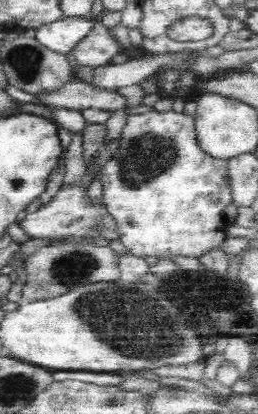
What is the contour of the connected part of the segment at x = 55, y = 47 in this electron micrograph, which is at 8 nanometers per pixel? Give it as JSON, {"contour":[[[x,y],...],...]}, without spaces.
{"contour":[[[64,18],[40,26],[34,37],[50,51],[70,57],[71,51],[88,35],[92,26],[94,24],[88,18]]]}

